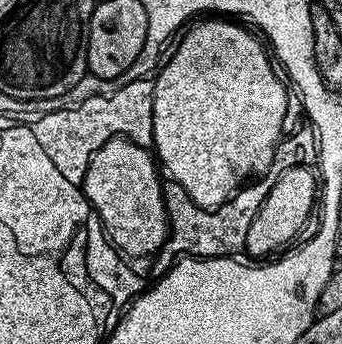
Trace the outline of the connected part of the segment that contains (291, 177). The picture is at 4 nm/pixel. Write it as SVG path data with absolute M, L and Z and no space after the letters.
M300 164L294 168L283 170L283 174L275 177L267 198L263 198L263 202L247 230L245 252L248 255L257 256L253 258L269 258L288 249L294 243L292 240L308 226L309 219L312 216L314 219L318 204L319 176L312 167Z

